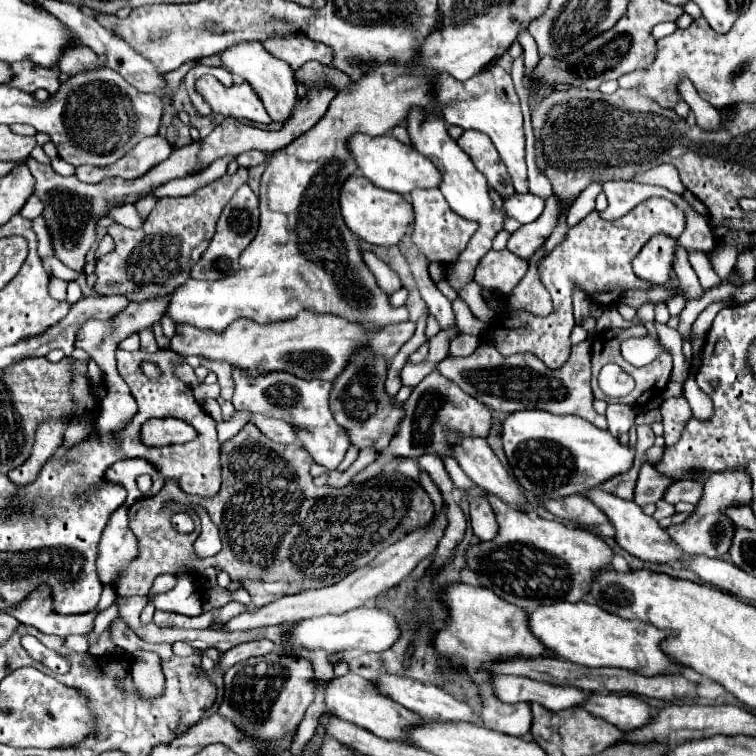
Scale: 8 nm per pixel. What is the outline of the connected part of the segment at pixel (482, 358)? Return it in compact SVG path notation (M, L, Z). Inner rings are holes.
M582 341L580 345L572 345L570 359L560 369L548 369L538 357L532 353L518 353L510 357L502 357L492 343L482 343L468 357L452 357L440 363L440 371L444 377L456 381L468 395L478 399L500 413L514 413L524 409L542 409L554 415L578 415L598 429L606 429L606 417L598 415L592 407L592 389L590 389L590 369L592 369L592 353L590 343Z

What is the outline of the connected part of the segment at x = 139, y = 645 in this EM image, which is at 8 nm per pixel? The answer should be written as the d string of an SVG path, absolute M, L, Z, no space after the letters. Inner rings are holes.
M114 619L112 625L110 625L110 631L112 631L112 641L122 647L126 653L134 653L138 649L148 649L148 645L144 641L140 641L136 637L136 633L126 625L122 623L120 619Z

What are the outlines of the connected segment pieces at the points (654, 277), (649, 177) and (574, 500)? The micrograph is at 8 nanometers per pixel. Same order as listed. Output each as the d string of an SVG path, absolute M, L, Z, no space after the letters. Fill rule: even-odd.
M652 237L632 261L636 277L642 277L644 281L654 285L662 285L664 281L668 281L668 273L672 269L674 259L674 245L676 239L672 237Z
M658 165L658 167L650 169L650 171L634 175L632 181L644 183L644 185L658 185L658 187L664 187L664 189L668 189L672 193L682 193L684 191L684 185L682 185L674 165Z
M568 495L556 501L548 499L546 509L560 519L570 519L572 523L578 523L584 527L598 527L598 525L610 523L608 517L584 495Z

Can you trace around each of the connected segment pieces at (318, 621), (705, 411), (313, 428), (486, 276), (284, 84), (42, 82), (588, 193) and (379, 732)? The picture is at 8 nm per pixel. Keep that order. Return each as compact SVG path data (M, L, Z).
M356 607L352 611L346 611L342 615L322 615L300 621L290 633L288 633L288 647L286 651L292 653L300 647L304 649L324 649L326 653L338 653L338 651L384 651L396 643L400 637L400 627L392 613L380 607Z
M692 375L686 379L682 391L684 391L684 397L688 399L688 403L692 407L694 417L698 417L698 419L704 421L704 419L708 419L712 415L712 401L710 401L710 397L696 385L696 381L694 381Z
M234 369L234 381L236 381L236 391L232 403L236 409L248 409L252 413L262 413L266 417L274 417L290 423L296 429L298 441L310 453L314 463L324 465L326 469L336 469L342 463L350 447L350 441L348 441L348 433L340 425L336 425L328 409L332 383L318 379L306 381L290 373L266 373L262 377L248 377L248 373L240 369Z
M492 249L480 259L474 281L488 291L508 295L520 283L527 269L527 262L522 261L520 257L514 257L514 253L510 253L508 249L504 251Z
M238 43L238 45L232 45L230 49L222 51L222 65L230 73L242 77L244 81L248 81L252 85L252 89L262 99L268 115L272 117L272 121L278 121L278 123L288 121L288 117L292 115L292 109L298 101L294 73L292 73L288 63L284 63L284 61L276 59L274 55L270 55L260 43Z
M22 61L12 63L12 71L16 77L8 85L18 87L22 91L34 93L36 89L46 89L48 93L56 93L56 89L60 87L56 69L42 69L38 65L32 65L30 61Z
M590 183L580 195L578 195L578 199L570 205L570 209L568 209L568 215L566 215L566 223L567 225L576 225L580 219L584 219L590 211L592 211L592 207L594 207L594 199L596 199L596 195L602 191L602 187L600 187L600 183Z
M348 673L342 679L332 679L326 685L326 707L336 711L340 719L356 723L362 729L376 733L376 737L394 739L394 741L408 741L408 737L404 737L404 729L408 729L408 725L420 725L420 721L424 721L422 717L416 717L416 713L404 709L400 703L392 701L390 697L376 693L370 681L356 673Z

